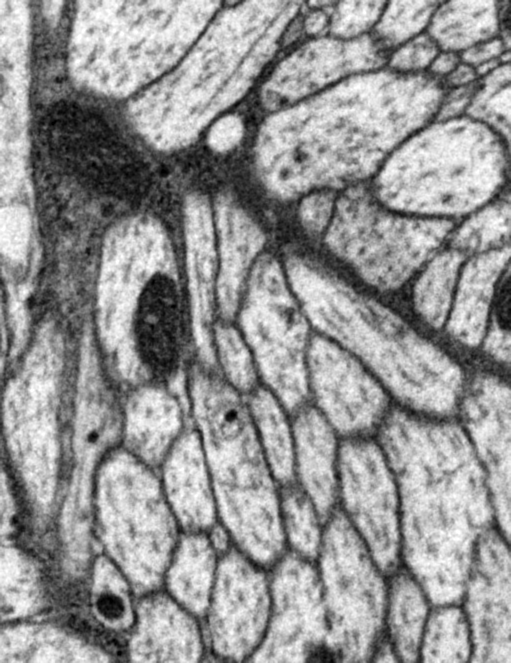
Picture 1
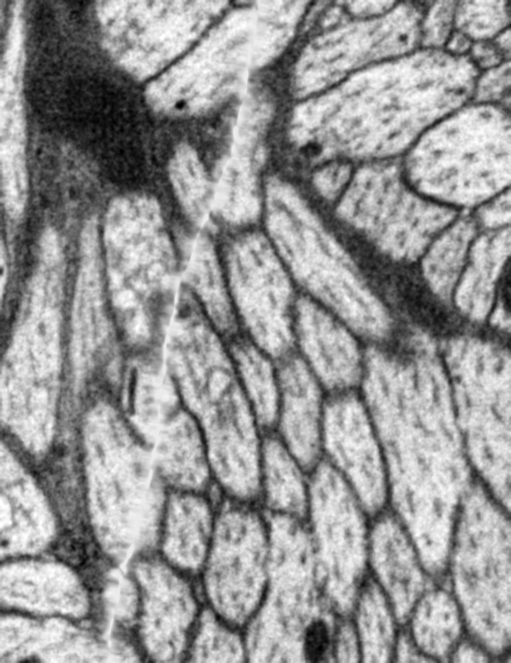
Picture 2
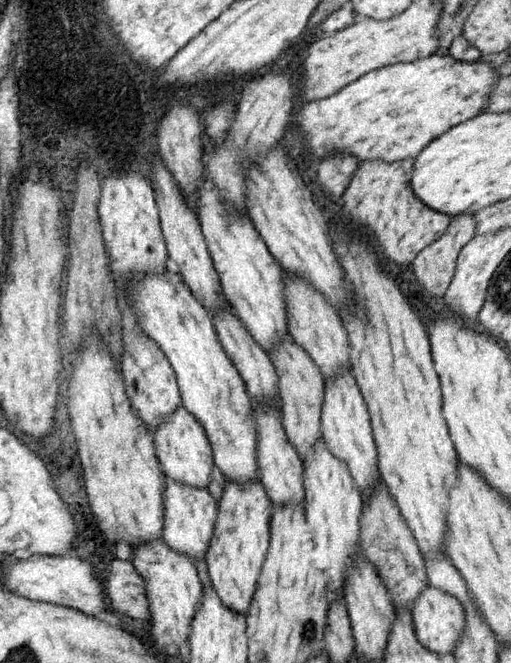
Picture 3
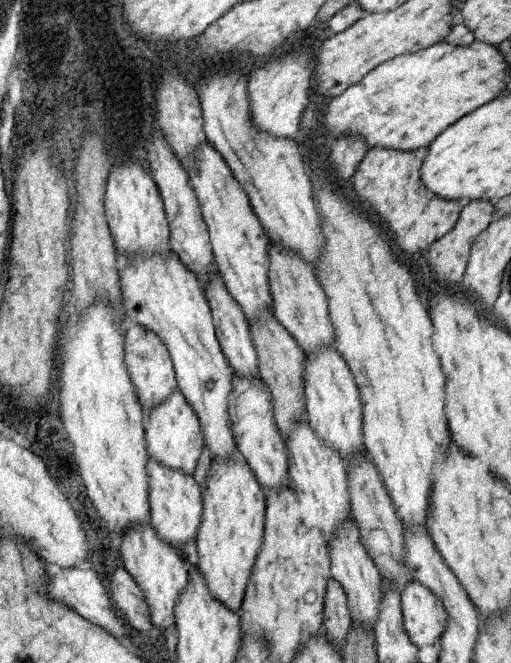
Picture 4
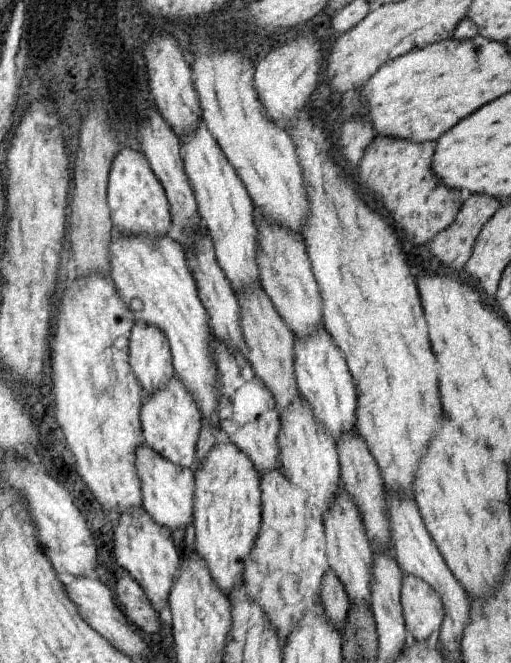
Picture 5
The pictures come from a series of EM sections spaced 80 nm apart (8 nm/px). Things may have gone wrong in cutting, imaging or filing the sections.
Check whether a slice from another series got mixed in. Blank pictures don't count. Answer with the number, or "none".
none

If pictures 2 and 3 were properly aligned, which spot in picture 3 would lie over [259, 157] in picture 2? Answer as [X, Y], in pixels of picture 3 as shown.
[255, 161]

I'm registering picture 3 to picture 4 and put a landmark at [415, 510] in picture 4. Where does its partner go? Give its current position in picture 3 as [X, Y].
[418, 509]

